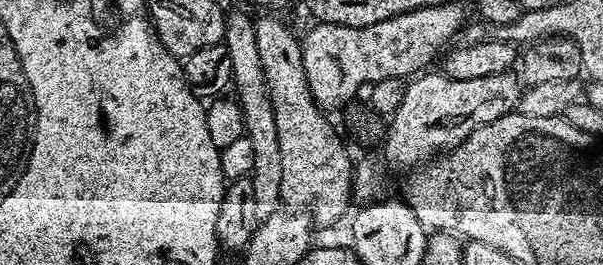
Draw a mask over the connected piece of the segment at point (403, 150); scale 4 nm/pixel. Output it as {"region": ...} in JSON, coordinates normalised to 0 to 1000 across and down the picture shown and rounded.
{"region":[[[849,268],[779,306],[753,306],[733,275],[703,279],[710,275],[692,279],[672,325],[667,396],[660,396],[660,426],[647,442],[645,464],[650,468],[645,479],[642,468],[633,525],[638,592],[663,630],[683,638],[698,608],[715,604],[746,570],[773,517],[779,517],[786,487],[826,457],[826,442],[847,434],[857,415],[866,317]]]}

